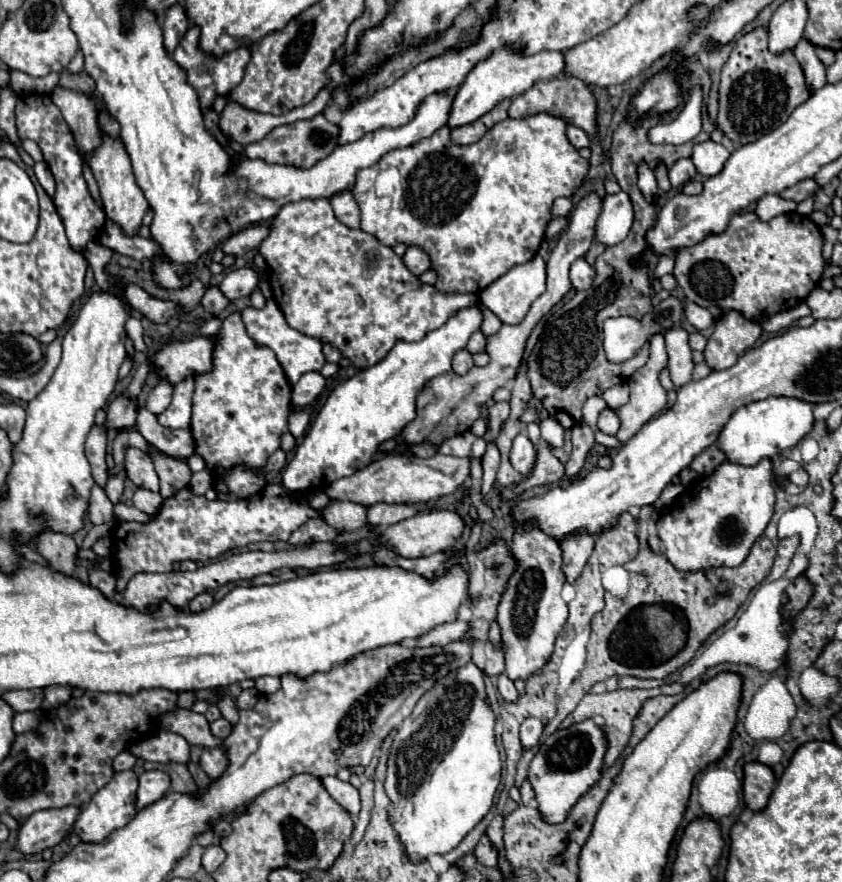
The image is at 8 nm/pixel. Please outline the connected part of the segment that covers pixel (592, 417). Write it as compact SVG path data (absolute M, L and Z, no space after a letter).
M592 396L588 398L582 408L582 421L586 422L594 432L597 432L599 414L606 407L607 404L599 396Z

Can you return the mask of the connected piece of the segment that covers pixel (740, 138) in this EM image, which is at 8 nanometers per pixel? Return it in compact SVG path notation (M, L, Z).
M756 28L736 42L736 48L732 50L728 62L722 68L716 126L732 142L750 144L786 122L792 110L808 98L810 90L804 82L804 72L794 54L790 50L782 56L770 54L768 30Z

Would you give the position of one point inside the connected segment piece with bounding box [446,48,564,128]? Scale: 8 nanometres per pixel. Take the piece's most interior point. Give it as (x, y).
(507, 73)

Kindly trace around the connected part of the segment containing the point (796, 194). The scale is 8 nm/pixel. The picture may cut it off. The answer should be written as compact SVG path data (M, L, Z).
M808 178L806 182L798 182L798 186L790 186L790 190L782 190L780 196L786 198L786 200L802 202L802 200L806 200L808 196L812 196L816 190L818 190L818 184L816 184L812 178Z

